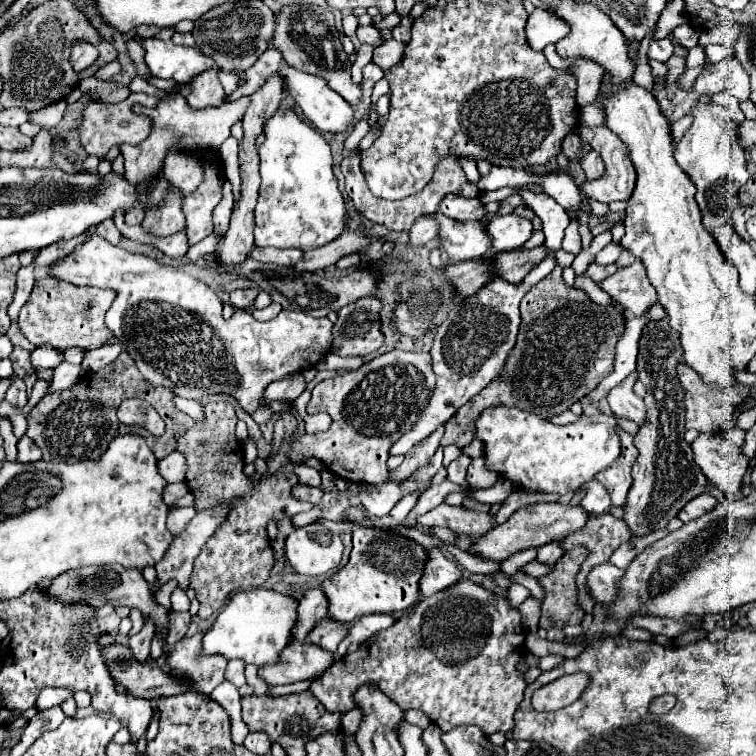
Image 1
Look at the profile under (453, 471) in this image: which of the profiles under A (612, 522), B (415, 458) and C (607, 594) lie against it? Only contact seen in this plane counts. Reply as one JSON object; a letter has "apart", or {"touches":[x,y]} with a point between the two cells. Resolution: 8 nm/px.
{"A":"apart","B":"apart","C":"apart"}

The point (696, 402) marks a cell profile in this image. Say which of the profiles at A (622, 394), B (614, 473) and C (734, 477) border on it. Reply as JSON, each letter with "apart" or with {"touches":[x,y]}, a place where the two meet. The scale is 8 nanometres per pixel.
{"A":"apart","B":"apart","C":{"touches":[707,433]}}

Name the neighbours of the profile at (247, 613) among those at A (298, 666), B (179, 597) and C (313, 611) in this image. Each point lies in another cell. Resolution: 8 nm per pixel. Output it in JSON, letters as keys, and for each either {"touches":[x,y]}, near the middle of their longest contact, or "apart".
{"A":{"touches":[279,656]},"B":"apart","C":{"touches":[297,620]}}

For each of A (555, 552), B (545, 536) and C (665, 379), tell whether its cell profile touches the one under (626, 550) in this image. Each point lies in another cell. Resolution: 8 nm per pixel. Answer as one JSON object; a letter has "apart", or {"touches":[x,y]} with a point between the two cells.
{"A":"apart","B":"apart","C":{"touches":[643,536]}}

